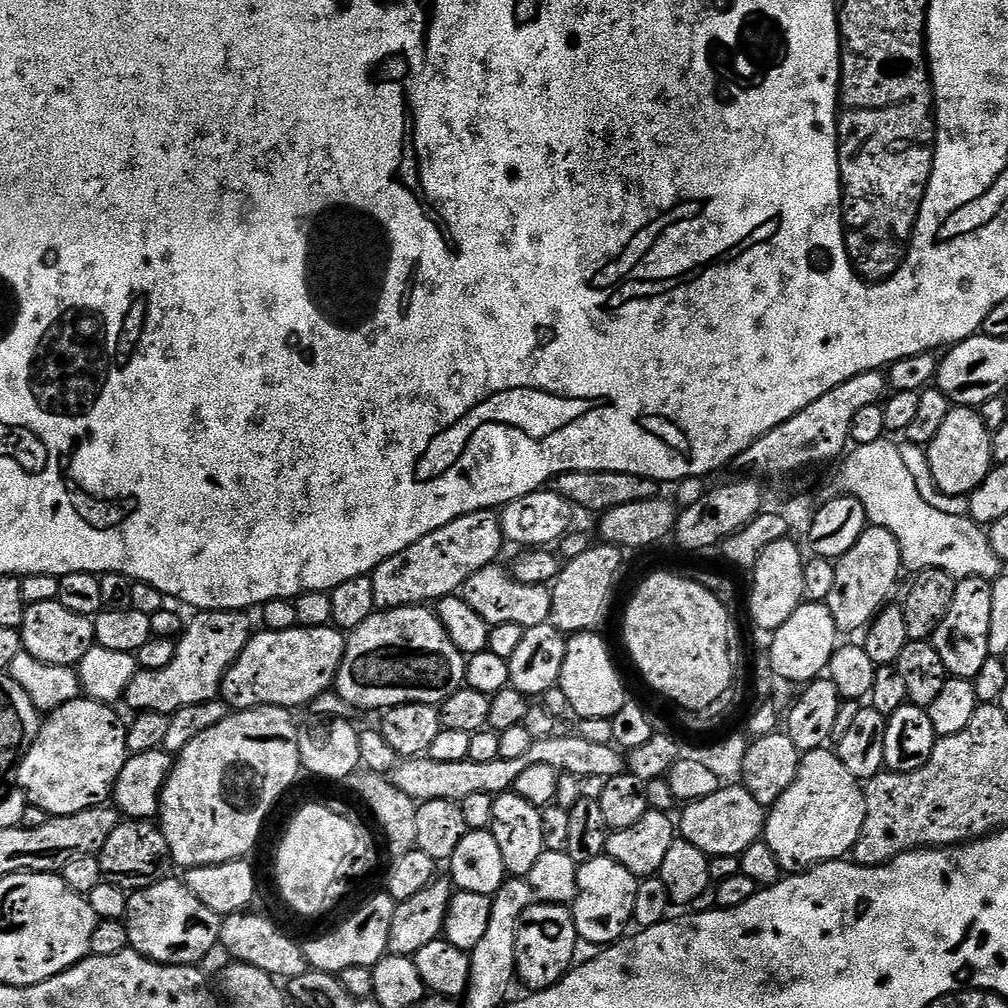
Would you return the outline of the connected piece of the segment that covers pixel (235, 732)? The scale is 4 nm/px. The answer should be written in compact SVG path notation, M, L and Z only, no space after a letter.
M251 708L245 712L233 711L218 726L210 726L210 730L202 730L190 746L186 746L172 761L172 769L164 783L164 789L160 795L160 809L158 811L158 823L166 840L168 855L171 863L177 864L180 870L197 868L198 866L210 866L221 864L231 860L243 860L249 854L248 851L260 840L260 831L264 828L264 819L272 812L276 799L291 786L296 780L296 775L301 775L300 755L298 754L298 724L292 721L293 713L286 708Z

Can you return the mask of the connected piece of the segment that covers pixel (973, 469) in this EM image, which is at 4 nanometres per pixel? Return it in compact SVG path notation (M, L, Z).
M953 407L952 412L946 414L946 422L942 422L934 442L927 444L926 451L934 482L938 482L940 489L951 496L967 496L973 492L994 467L992 433L975 407Z

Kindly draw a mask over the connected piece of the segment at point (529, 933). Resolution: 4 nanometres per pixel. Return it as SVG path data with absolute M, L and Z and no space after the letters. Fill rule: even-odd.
M534 902L522 914L516 939L516 974L528 990L548 988L573 967L578 937L572 909L566 904Z

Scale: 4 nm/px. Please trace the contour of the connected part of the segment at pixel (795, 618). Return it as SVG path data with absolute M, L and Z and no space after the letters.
M802 603L782 626L771 633L772 645L766 648L766 654L772 663L773 677L781 676L792 684L803 686L825 675L830 658L838 647L838 633L834 618L830 618L827 603Z

